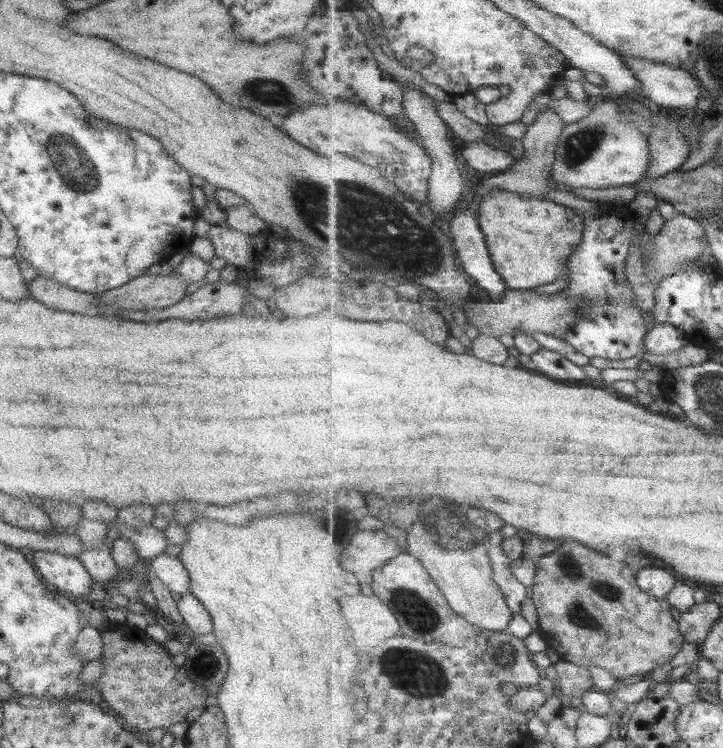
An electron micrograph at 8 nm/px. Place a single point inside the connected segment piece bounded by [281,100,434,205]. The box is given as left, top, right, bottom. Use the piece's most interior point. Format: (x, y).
(344, 127)

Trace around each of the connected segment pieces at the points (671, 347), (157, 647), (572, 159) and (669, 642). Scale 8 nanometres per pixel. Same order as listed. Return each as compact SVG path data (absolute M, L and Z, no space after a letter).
M668 322L660 323L650 330L646 342L648 350L658 355L676 353L690 343L684 330Z
M124 624L103 626L99 632L104 645L100 658L104 671L96 688L115 714L131 724L136 732L147 732L152 728L168 730L172 724L186 720L193 708L206 708L208 692L204 686L194 684L183 667L174 663L173 656L164 646L154 642L145 630Z
M607 97L594 106L588 118L570 123L565 128L560 145L558 146L556 164L554 165L554 183L562 189L592 188L609 189L642 182L648 177L648 169L652 167L650 136L638 130L628 120L628 110L623 102L608 100Z
M574 540L537 566L533 600L540 616L539 631L563 660L587 669L602 667L619 680L672 663L688 644L672 614L673 604L648 594L626 562L616 562Z

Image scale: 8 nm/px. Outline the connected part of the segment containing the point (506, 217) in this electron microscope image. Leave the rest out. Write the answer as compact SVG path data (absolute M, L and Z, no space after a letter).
M494 190L486 194L479 211L479 221L486 233L496 268L509 286L530 290L554 284L568 272L568 260L576 246L584 242L584 216L576 209L549 198L516 194L510 190Z

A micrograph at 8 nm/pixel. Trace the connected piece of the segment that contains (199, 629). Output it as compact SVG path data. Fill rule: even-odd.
M188 592L177 602L184 626L191 635L208 635L214 632L212 617L198 598Z

